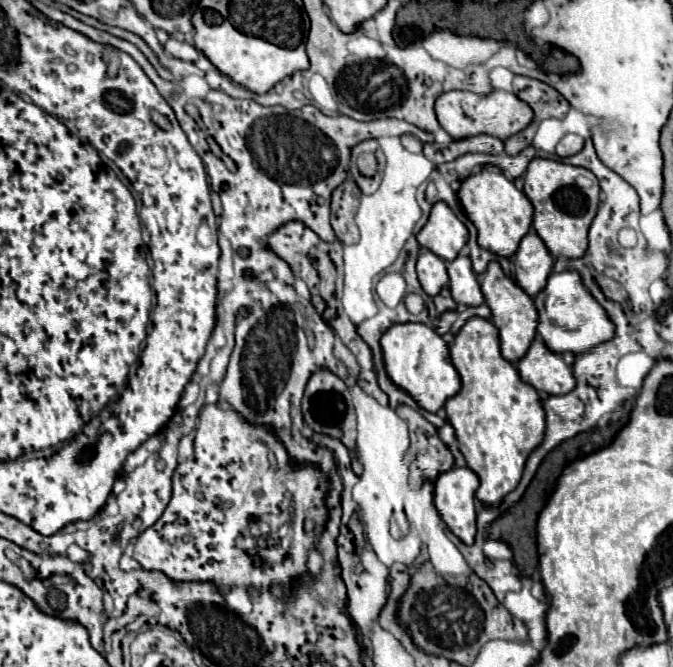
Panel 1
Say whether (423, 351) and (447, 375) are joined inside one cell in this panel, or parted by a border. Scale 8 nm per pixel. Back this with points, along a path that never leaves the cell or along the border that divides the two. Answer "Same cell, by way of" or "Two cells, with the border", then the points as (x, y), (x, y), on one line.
Same cell, by way of (436, 364)

